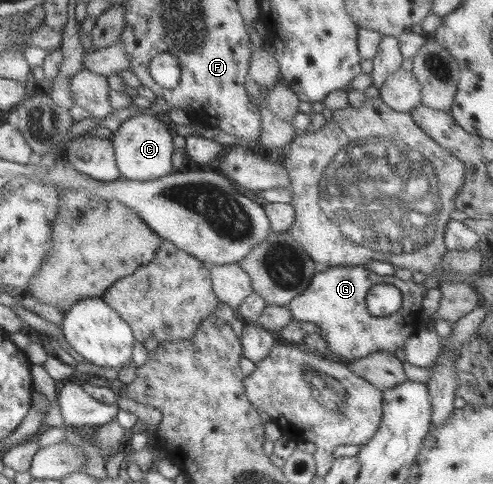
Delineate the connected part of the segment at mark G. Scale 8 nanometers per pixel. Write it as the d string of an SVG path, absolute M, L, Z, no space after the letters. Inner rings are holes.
M335 266L316 271L309 287L296 295L287 306L293 319L315 323L319 327L319 335L327 342L330 357L352 361L377 351L394 353L399 347L403 348L418 330L420 309L427 290L423 284L413 280L403 281L395 275L377 275L366 266ZM379 284L394 285L401 290L404 301L392 318L377 317L368 312L367 294L373 285Z

